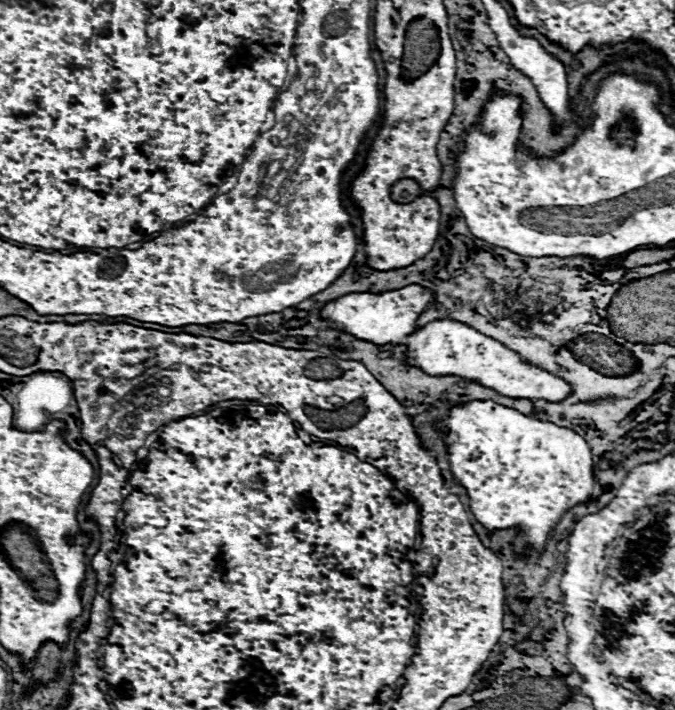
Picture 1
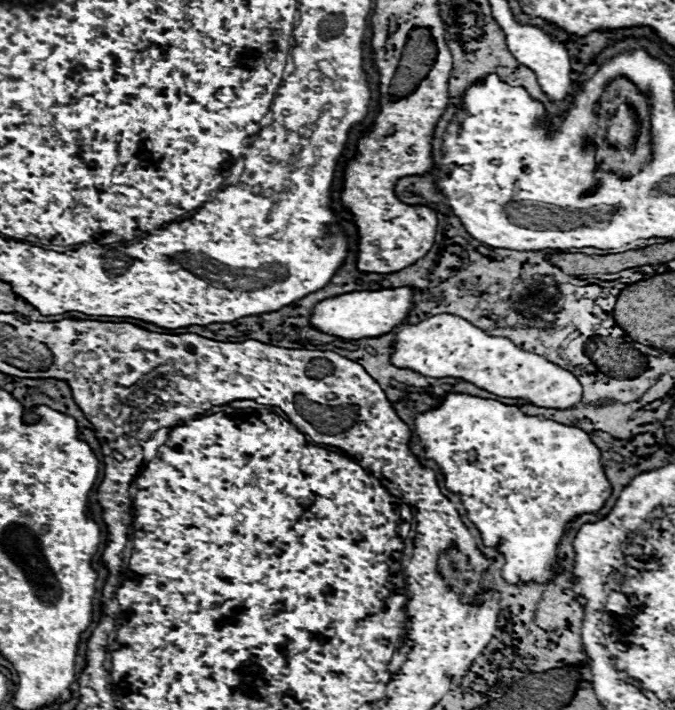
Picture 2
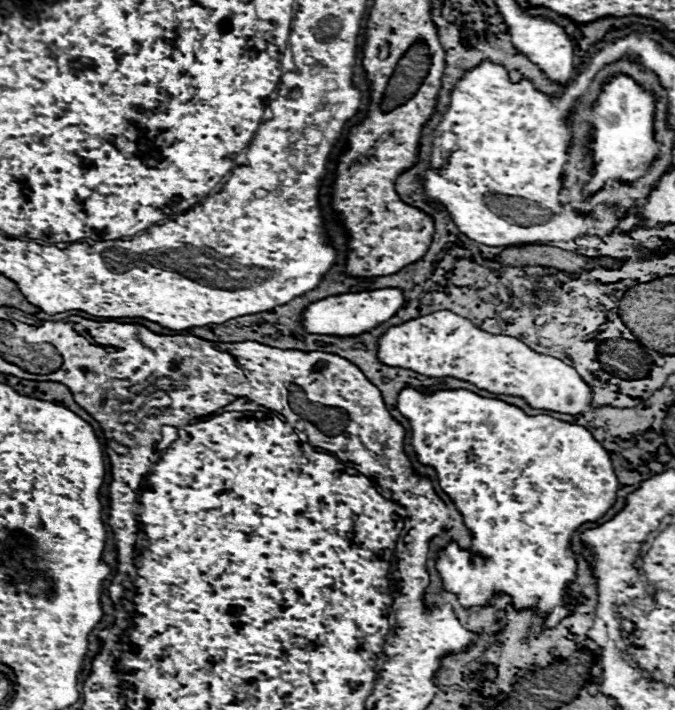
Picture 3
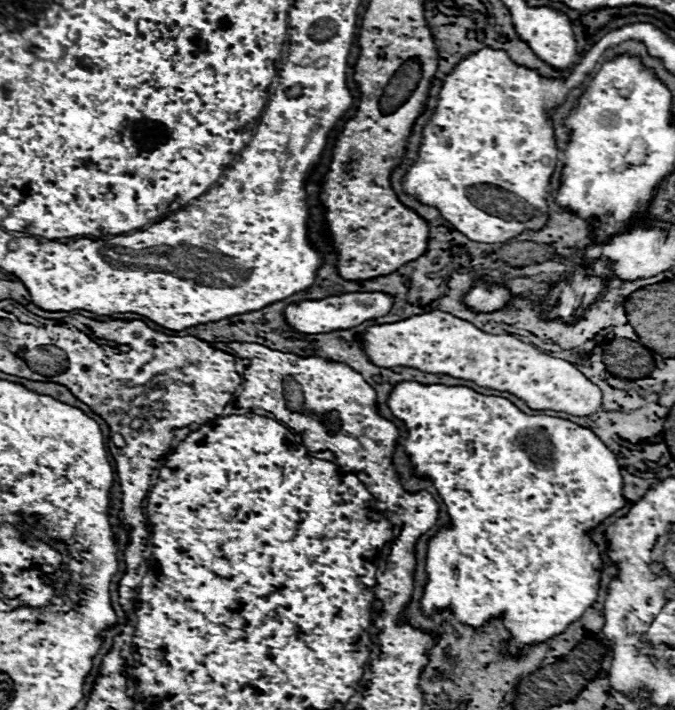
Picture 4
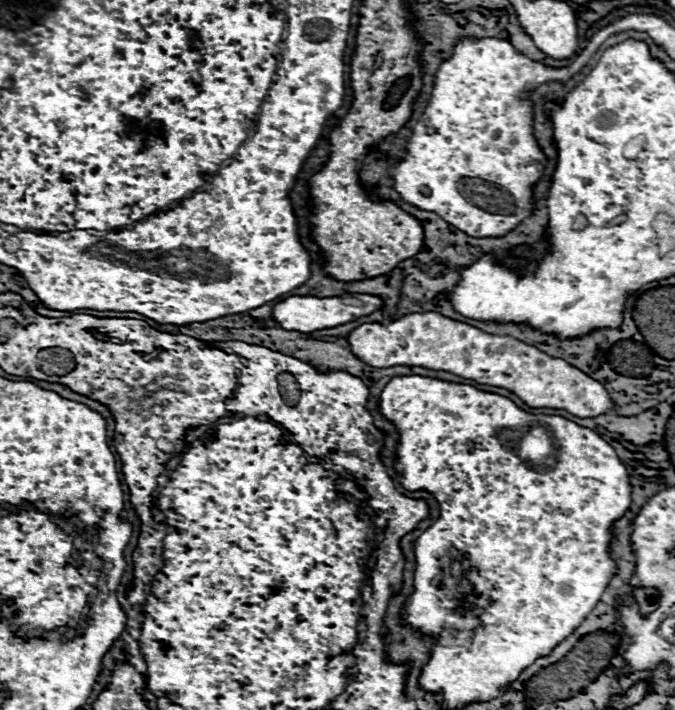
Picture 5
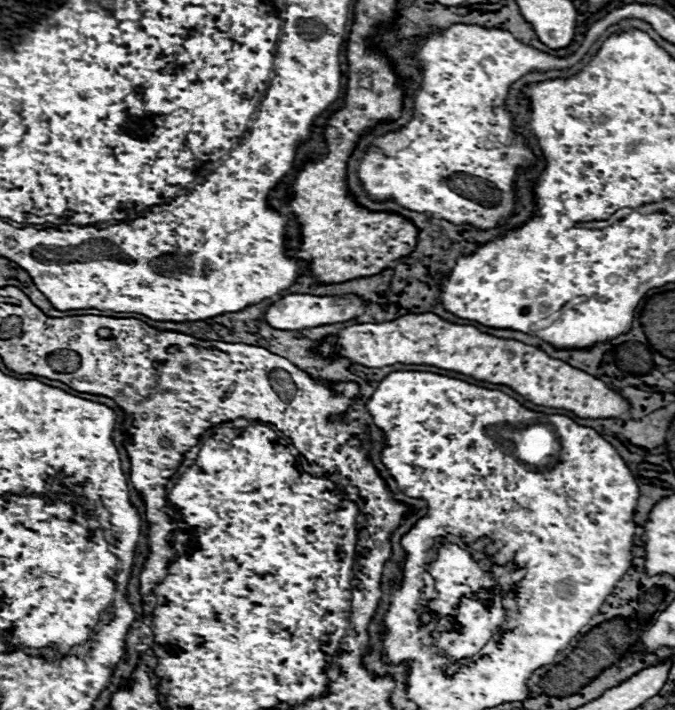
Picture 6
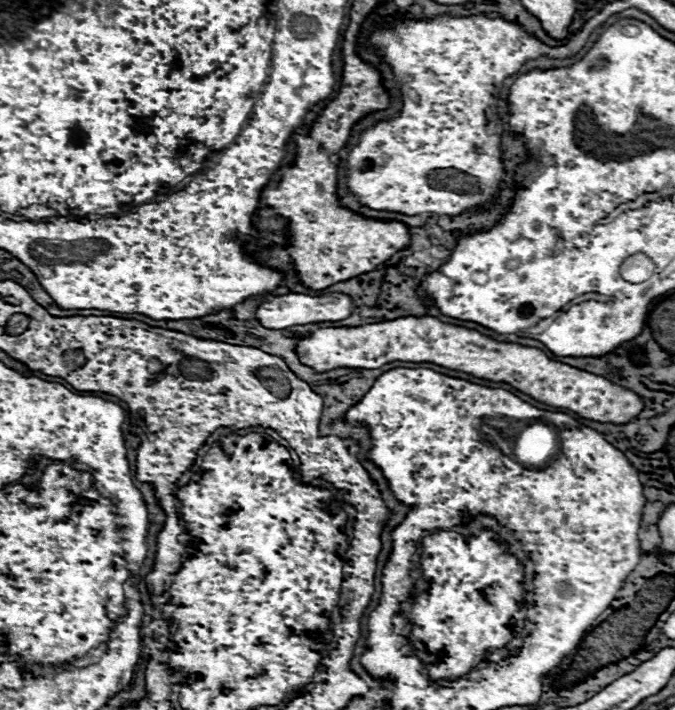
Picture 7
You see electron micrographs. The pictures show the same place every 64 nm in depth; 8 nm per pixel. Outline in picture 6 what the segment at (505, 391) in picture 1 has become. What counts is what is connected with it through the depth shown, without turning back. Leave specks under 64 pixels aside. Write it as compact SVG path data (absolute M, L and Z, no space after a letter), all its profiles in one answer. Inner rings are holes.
M432 312L406 314L384 324L356 324L344 328L338 336L330 336L328 342L322 344L320 352L324 356L338 352L340 356L356 364L366 364L368 368L382 368L400 362L454 370L490 384L504 384L532 404L566 408L580 418L620 418L630 408L628 400L612 392L602 380L562 360L550 358L534 346L484 334L474 326L452 324Z

